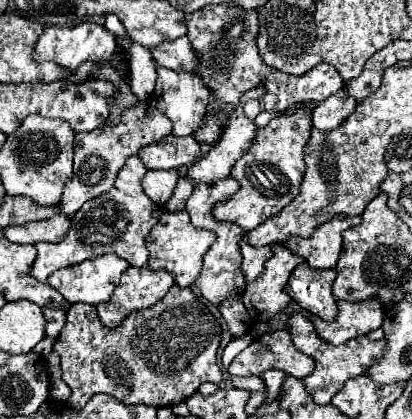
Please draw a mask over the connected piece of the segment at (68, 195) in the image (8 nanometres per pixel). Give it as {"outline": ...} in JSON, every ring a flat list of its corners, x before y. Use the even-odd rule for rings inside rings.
{"outline":[[145,100,137,108,129,108,123,114,123,122,113,128,97,128,91,132,77,132,75,134,75,166,73,166,73,180,63,190,61,214,73,216,87,200,93,200,97,194,103,194,113,188,115,176,119,174,125,160,137,154,141,148,159,142,161,138,171,134,171,120,161,114,149,100]]}

